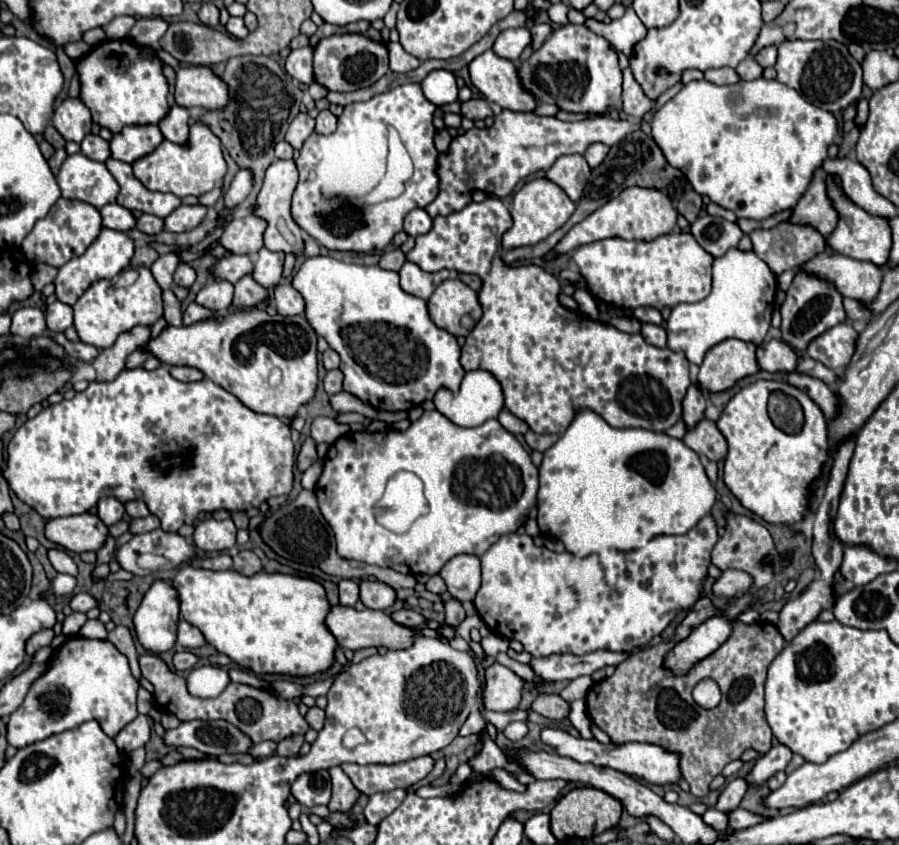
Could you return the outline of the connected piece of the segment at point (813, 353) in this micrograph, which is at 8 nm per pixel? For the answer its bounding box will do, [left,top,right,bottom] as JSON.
[807,322,859,372]

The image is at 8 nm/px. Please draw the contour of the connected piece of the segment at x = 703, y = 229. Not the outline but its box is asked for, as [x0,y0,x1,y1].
[691,214,743,258]

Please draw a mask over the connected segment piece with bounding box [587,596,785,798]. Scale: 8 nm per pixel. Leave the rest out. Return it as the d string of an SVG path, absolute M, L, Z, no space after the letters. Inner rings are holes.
M701 596L675 628L671 640L633 652L633 656L621 662L609 678L593 684L587 694L589 716L603 732L607 732L611 742L651 742L667 746L667 750L681 752L683 778L689 782L691 794L699 798L709 794L711 780L721 774L725 764L737 760L747 748L755 748L761 754L771 748L773 736L765 720L763 686L771 662L785 648L785 640L777 626L769 622L743 624L735 620L731 636L721 644L721 648L699 660L689 672L673 674L665 668L663 662L669 650L673 650L677 642L685 640L693 628L719 612L723 610L715 608L709 596ZM703 678L711 678L721 686L721 702L711 710L697 706L691 696L691 690Z

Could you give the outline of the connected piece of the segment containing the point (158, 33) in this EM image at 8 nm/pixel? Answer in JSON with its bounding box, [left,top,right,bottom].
[127,18,169,46]

